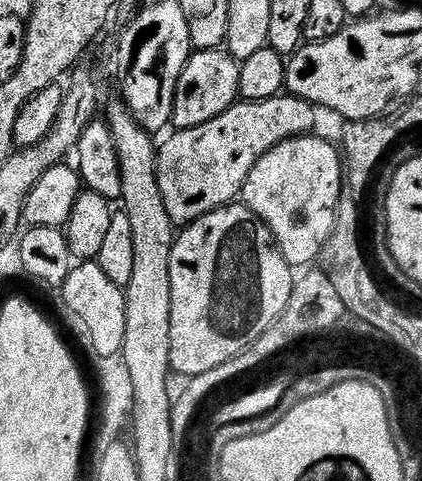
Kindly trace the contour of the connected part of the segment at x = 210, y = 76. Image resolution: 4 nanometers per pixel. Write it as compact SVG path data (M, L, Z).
M223 50L192 51L185 70L181 70L181 78L177 78L171 124L176 129L205 126L205 122L232 108L239 100L239 65L240 61Z

